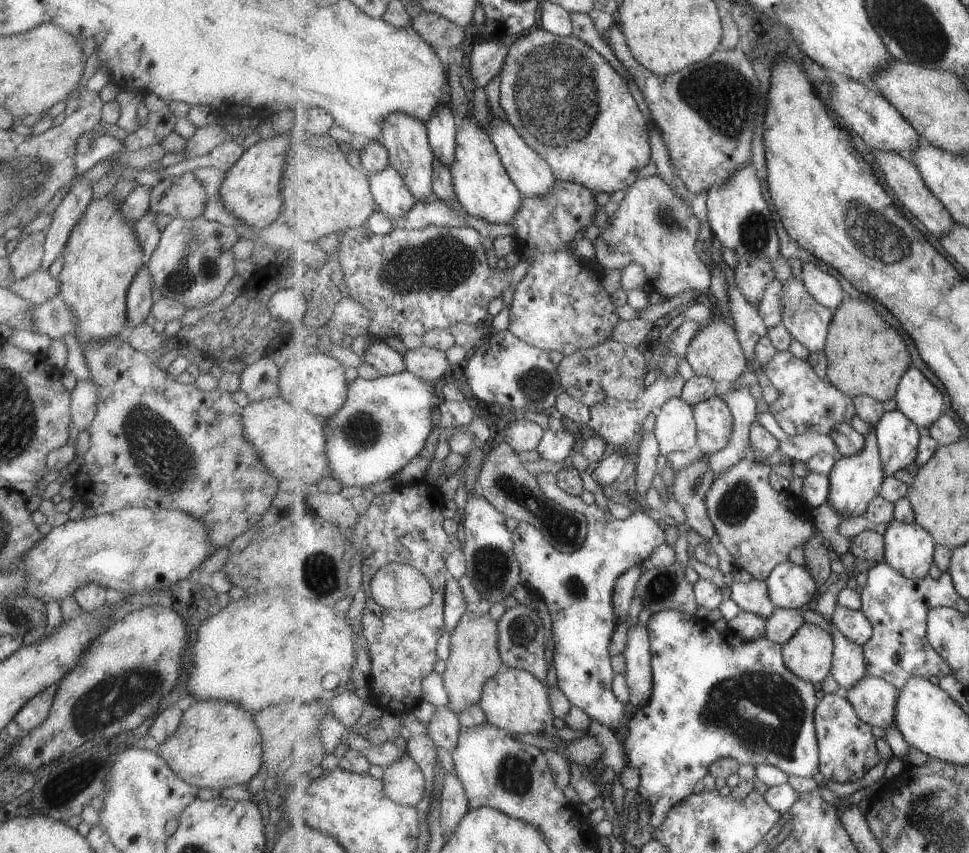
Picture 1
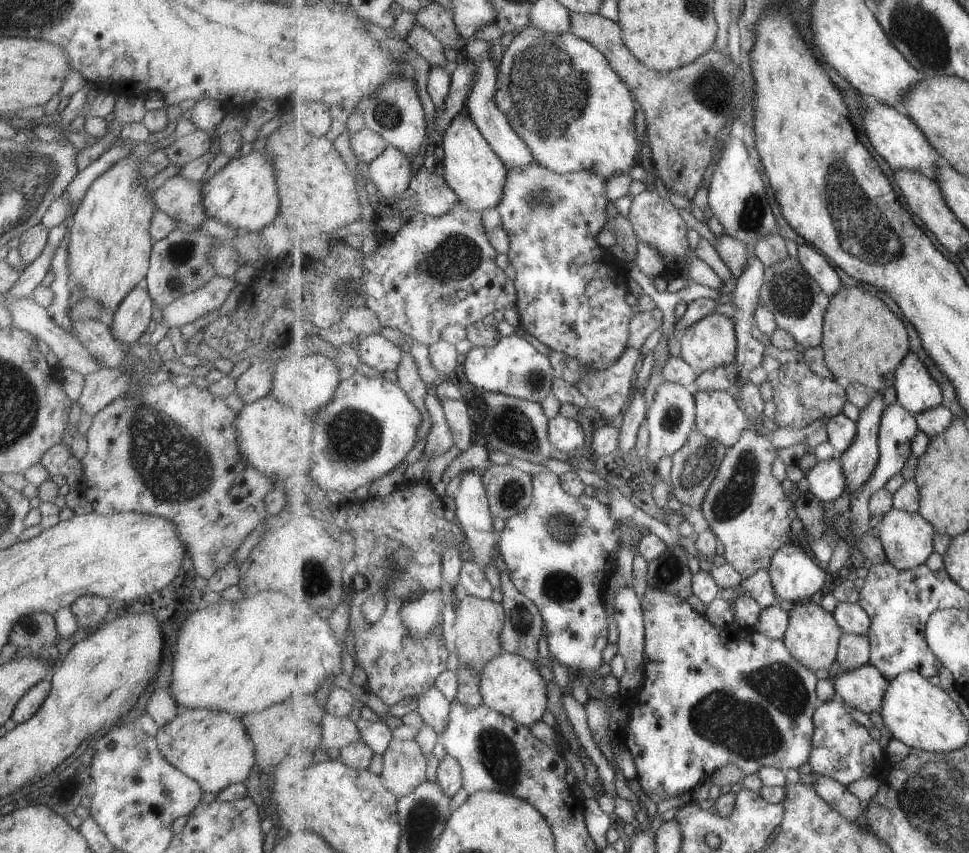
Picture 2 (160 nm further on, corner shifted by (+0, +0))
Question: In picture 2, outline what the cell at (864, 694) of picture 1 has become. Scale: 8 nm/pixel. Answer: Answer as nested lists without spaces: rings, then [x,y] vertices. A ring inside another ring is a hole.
[[[867,663],[847,672],[838,672],[832,683],[837,697],[868,715],[880,713],[890,682],[880,668]]]

